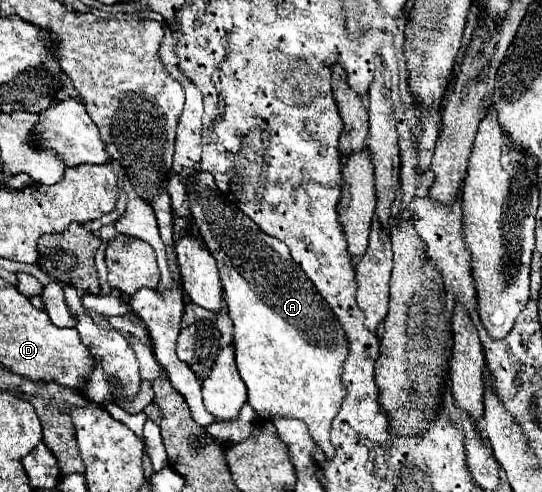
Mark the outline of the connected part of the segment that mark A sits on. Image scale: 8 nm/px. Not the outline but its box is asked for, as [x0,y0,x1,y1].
[185,171,347,457]

